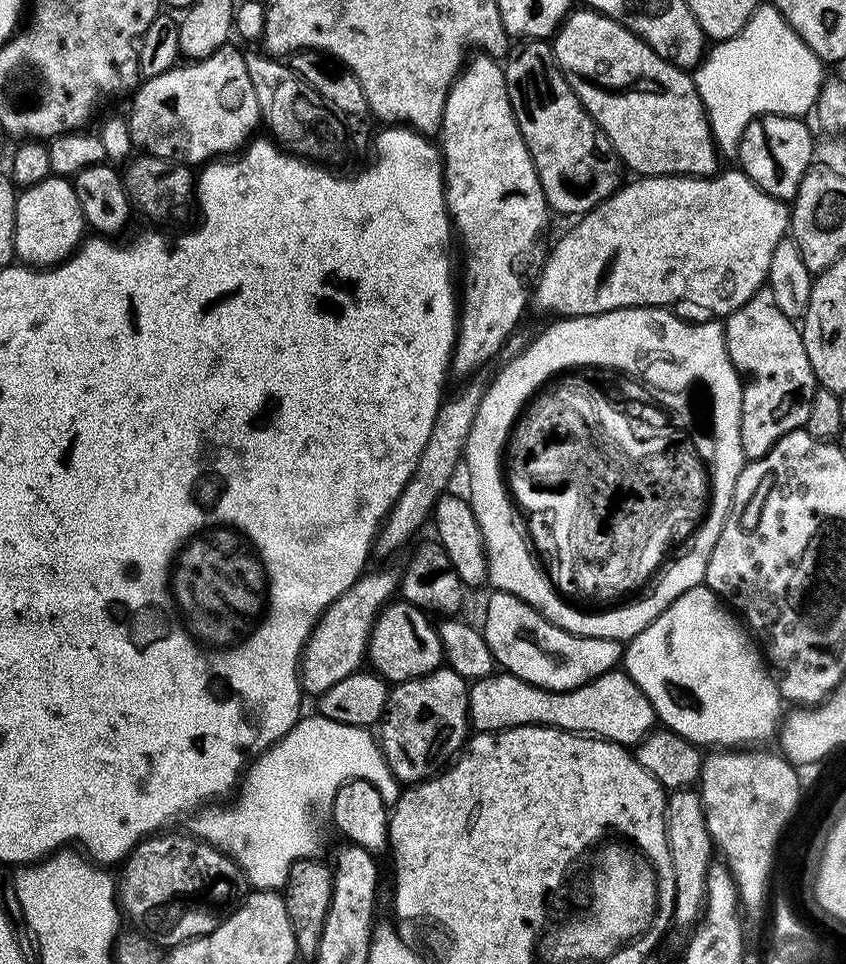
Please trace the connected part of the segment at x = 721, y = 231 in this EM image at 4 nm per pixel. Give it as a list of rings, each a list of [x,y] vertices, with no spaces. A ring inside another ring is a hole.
[[[721,171],[715,176],[701,178],[699,176],[646,176],[636,178],[633,184],[625,183],[616,189],[607,200],[604,200],[591,212],[585,212],[575,221],[576,224],[556,245],[544,264],[544,273],[540,281],[534,284],[534,304],[544,312],[557,312],[560,318],[569,316],[597,316],[603,312],[613,312],[619,308],[647,308],[649,306],[676,306],[679,300],[688,304],[697,304],[705,308],[708,314],[727,317],[729,312],[738,310],[751,296],[765,287],[770,270],[770,254],[774,254],[774,246],[785,239],[790,228],[790,208],[783,200],[776,200],[763,192],[757,184],[744,172]]]

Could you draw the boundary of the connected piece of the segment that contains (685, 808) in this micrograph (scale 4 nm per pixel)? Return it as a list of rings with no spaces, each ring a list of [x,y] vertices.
[[[672,790],[667,793],[664,829],[670,859],[674,866],[676,901],[673,906],[673,917],[677,925],[680,923],[682,927],[691,929],[701,919],[704,911],[706,876],[712,860],[710,858],[714,856],[712,836],[708,833],[699,791]]]

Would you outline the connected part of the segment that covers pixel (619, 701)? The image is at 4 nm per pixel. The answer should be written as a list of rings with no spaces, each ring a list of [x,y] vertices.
[[[613,670],[594,678],[588,684],[565,692],[552,692],[548,688],[539,688],[511,674],[484,676],[481,680],[471,681],[468,689],[468,723],[476,732],[501,732],[507,728],[525,728],[537,724],[540,728],[559,728],[561,732],[594,736],[608,740],[611,744],[635,746],[653,731],[657,719],[656,711],[648,705],[646,694],[638,690],[638,686],[628,677],[628,673]]]

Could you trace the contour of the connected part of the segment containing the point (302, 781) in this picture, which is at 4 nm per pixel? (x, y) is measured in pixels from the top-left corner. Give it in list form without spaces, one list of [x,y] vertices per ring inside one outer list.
[[[319,714],[307,716],[297,720],[278,743],[263,749],[249,763],[238,785],[240,797],[230,812],[231,817],[215,818],[205,810],[191,817],[191,835],[213,844],[219,852],[228,853],[244,873],[245,881],[256,890],[283,889],[292,864],[319,853],[316,807],[327,805],[347,780],[370,782],[389,806],[396,803],[402,791],[400,781],[388,769],[377,737],[369,729],[346,726]]]

